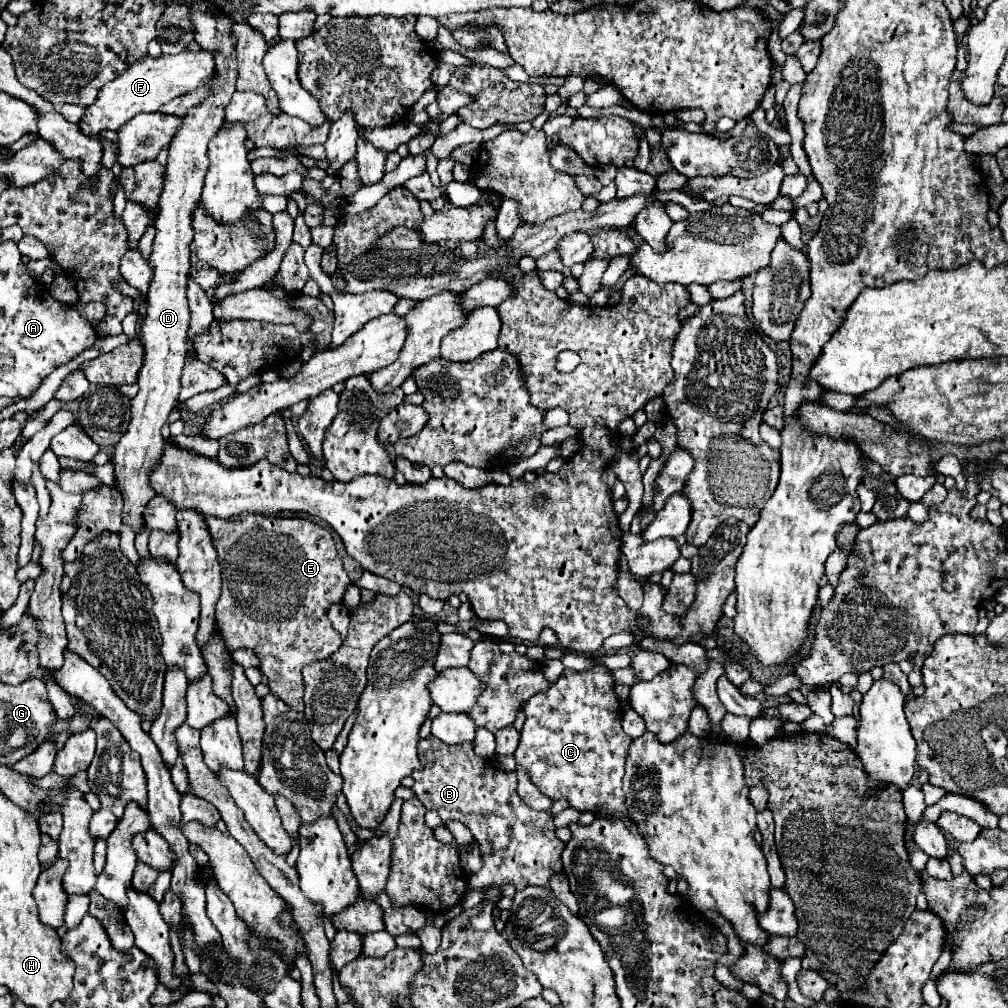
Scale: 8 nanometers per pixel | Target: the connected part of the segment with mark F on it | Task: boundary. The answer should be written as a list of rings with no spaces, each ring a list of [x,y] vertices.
[[[185,50],[175,56],[161,54],[159,58],[147,54],[143,60],[133,62],[121,76],[117,76],[113,82],[105,84],[99,90],[97,100],[91,106],[87,106],[85,116],[79,122],[79,130],[85,136],[93,136],[103,130],[117,130],[137,114],[155,112],[169,100],[187,94],[199,86],[205,86],[213,76],[215,76],[215,64],[211,52]]]

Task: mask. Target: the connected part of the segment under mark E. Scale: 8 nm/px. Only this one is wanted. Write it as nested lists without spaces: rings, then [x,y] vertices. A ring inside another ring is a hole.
[[[239,514],[229,520],[207,518],[209,532],[213,534],[213,546],[219,554],[223,588],[217,602],[217,626],[229,650],[251,648],[261,660],[261,672],[269,678],[271,694],[279,696],[287,706],[303,710],[303,676],[301,670],[315,660],[327,660],[342,645],[333,630],[327,610],[331,604],[343,602],[349,576],[343,570],[343,562],[337,556],[333,536],[327,528],[301,516],[259,516]],[[241,540],[241,548],[233,548]]]

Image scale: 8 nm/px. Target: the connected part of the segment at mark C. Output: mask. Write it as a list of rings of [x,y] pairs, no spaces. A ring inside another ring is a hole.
[[[593,666],[585,672],[563,670],[559,680],[541,694],[535,694],[523,704],[527,714],[525,726],[521,730],[521,740],[515,750],[517,768],[523,768],[531,782],[551,800],[567,798],[579,812],[597,808],[597,816],[609,816],[611,812],[627,812],[625,796],[621,790],[621,778],[625,774],[625,758],[631,738],[621,728],[621,704],[613,692],[613,676],[605,666]]]

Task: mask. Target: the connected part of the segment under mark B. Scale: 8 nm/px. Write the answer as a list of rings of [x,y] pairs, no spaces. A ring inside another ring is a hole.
[[[429,736],[425,740],[419,740],[417,744],[419,760],[423,760],[423,768],[415,770],[411,776],[415,780],[413,792],[421,800],[421,804],[427,810],[435,810],[443,822],[447,820],[459,820],[463,822],[473,838],[479,844],[483,868],[481,872],[473,874],[469,878],[471,888],[487,888],[487,886],[503,886],[503,884],[515,884],[517,890],[523,890],[529,884],[545,886],[549,878],[555,872],[561,872],[561,852],[565,844],[555,836],[555,824],[553,816],[547,812],[539,812],[523,804],[523,800],[517,794],[517,774],[515,772],[501,772],[495,770],[489,760],[483,760],[475,756],[473,744],[459,744],[459,746],[447,746],[435,736]]]

